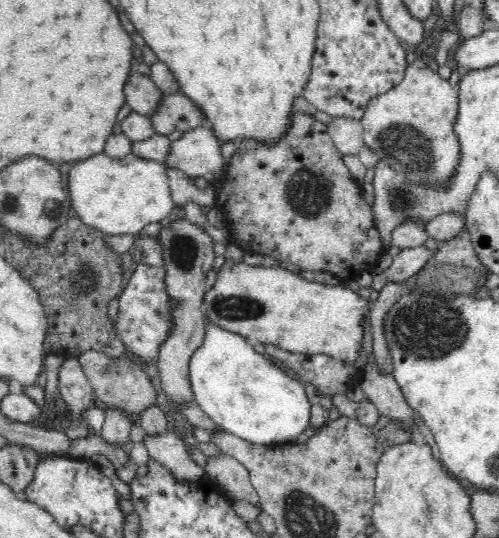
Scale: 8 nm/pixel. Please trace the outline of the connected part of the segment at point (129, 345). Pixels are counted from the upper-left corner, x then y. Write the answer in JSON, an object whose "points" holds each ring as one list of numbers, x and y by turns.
{"points":[[139,263,133,269,129,282,118,300,119,316,115,330,126,350,135,353,135,357,143,362,143,365,157,360,158,347,170,333,169,307,165,304,166,290,163,284,163,274,164,270,160,265,148,266]]}

